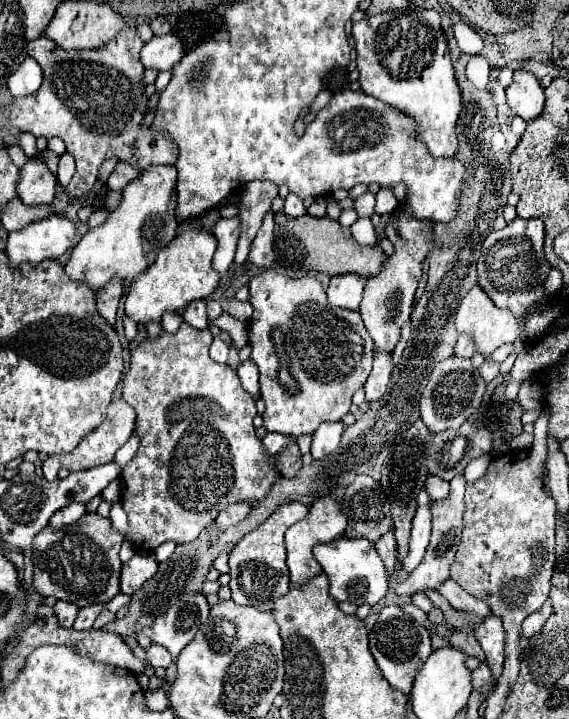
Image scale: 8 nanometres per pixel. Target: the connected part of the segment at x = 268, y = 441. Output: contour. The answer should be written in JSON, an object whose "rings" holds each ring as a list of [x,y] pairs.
{"rings":[[[266,434],[266,436],[262,438],[264,450],[266,450],[266,454],[270,454],[270,456],[278,454],[278,452],[280,452],[286,444],[290,444],[290,442],[294,442],[294,438],[284,438],[284,434]]]}

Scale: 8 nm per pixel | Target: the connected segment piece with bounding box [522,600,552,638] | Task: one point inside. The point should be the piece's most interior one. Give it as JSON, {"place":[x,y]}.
{"place":[533,624]}

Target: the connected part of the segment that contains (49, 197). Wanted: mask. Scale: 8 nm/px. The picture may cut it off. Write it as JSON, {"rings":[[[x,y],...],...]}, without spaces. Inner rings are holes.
{"rings":[[[30,158],[20,170],[18,196],[26,206],[44,206],[52,204],[56,194],[57,178],[42,160]]]}

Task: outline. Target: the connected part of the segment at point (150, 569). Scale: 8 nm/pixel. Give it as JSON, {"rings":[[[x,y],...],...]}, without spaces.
{"rings":[[[136,552],[124,566],[120,574],[120,590],[124,594],[134,594],[152,574],[158,570],[158,560],[154,552]]]}

